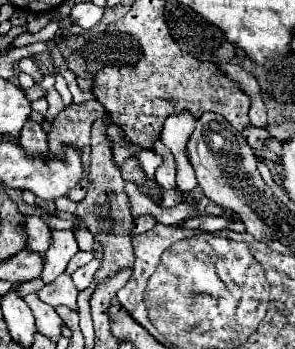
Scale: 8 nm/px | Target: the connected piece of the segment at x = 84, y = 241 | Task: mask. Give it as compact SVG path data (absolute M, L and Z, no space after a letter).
M76 218L76 220L74 220L75 227L73 232L79 249L86 252L92 251L94 245L94 236L88 232L88 228L84 228L84 226L80 226L80 224L82 224L82 222Z

